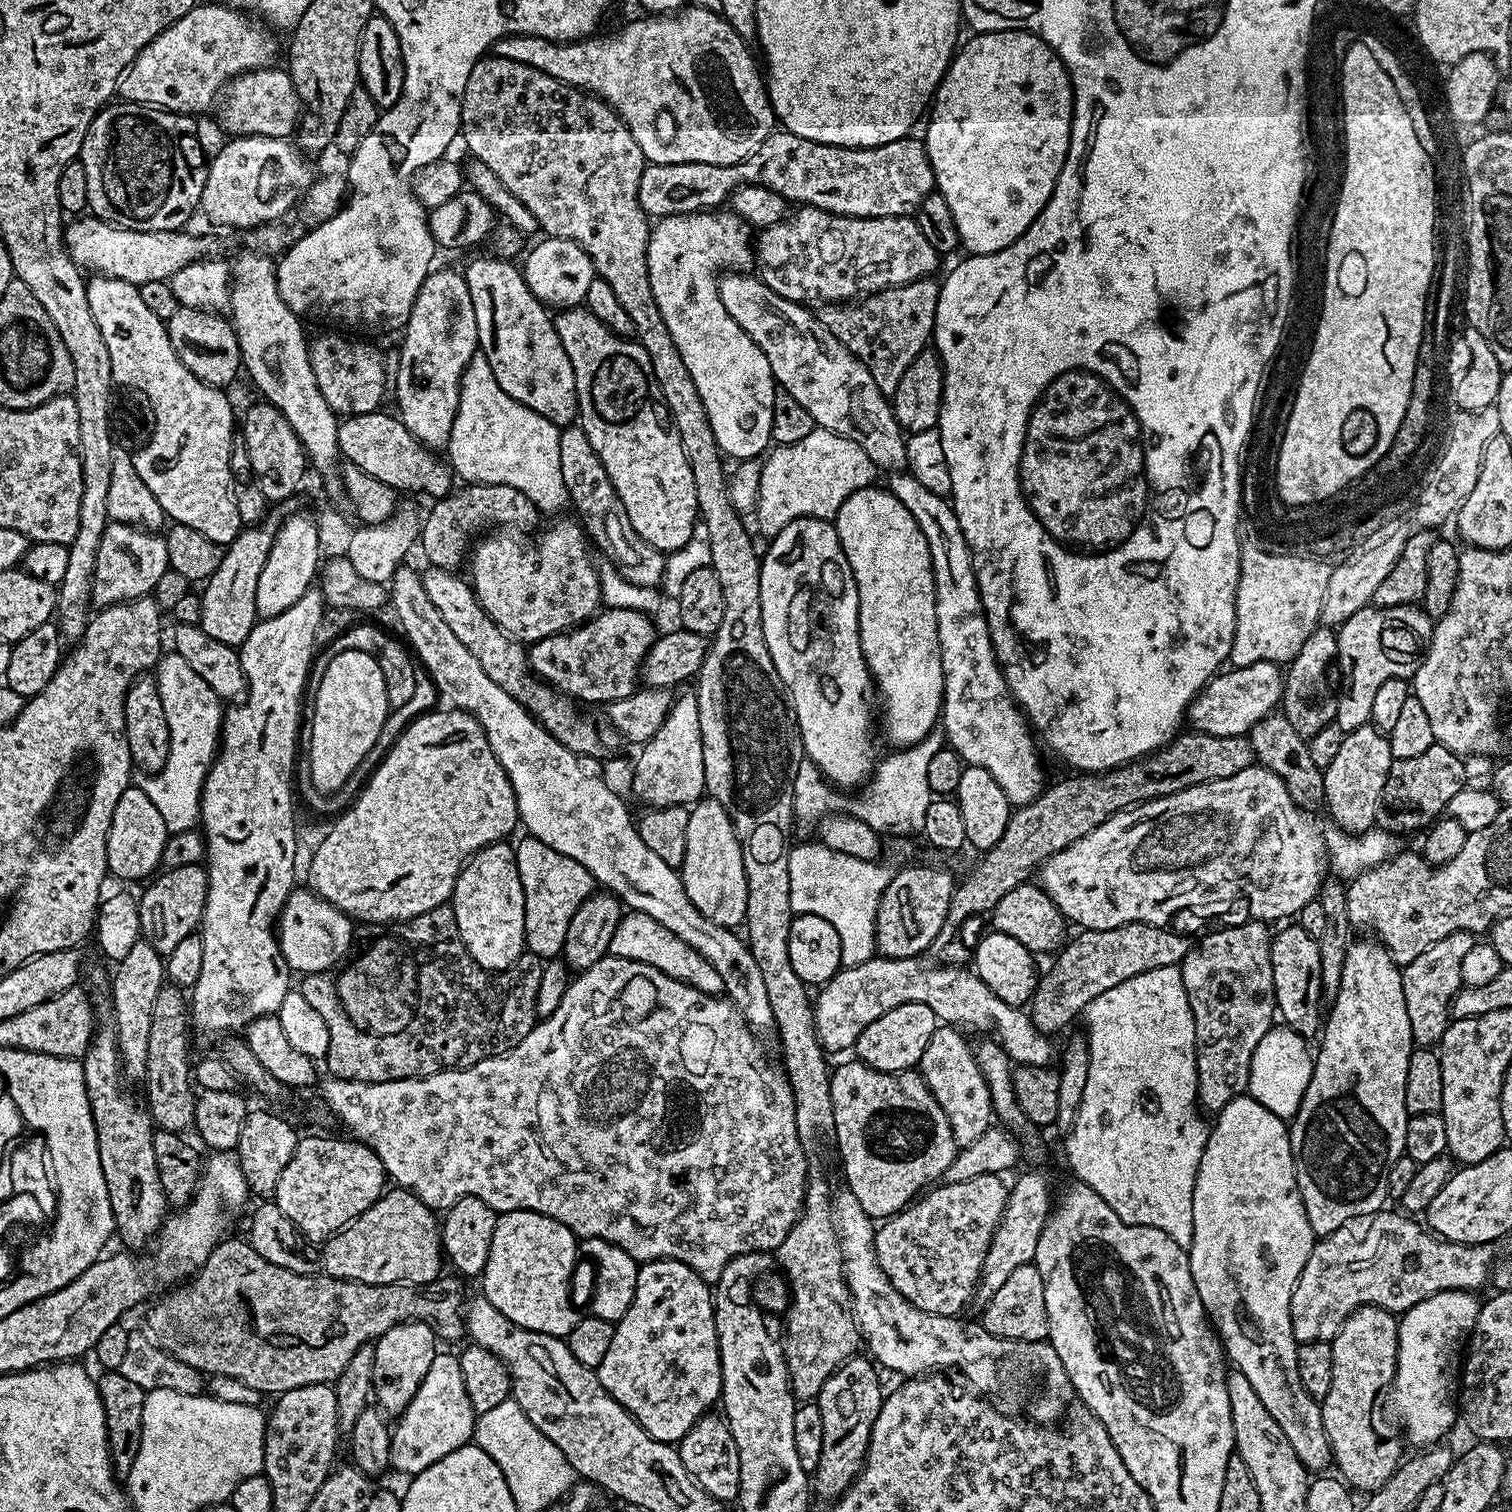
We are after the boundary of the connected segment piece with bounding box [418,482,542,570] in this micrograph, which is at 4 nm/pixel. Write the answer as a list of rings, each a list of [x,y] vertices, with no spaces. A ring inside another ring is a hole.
[[[472,482],[460,487],[449,492],[447,496],[439,497],[433,503],[436,505],[429,510],[428,516],[426,512],[420,525],[418,548],[419,551],[424,551],[427,563],[431,567],[459,569],[459,564],[463,560],[465,563],[469,555],[474,538],[479,537],[485,530],[508,526],[504,524],[513,524],[516,528],[532,528],[536,524],[536,519],[541,519],[540,509],[534,506],[534,502],[530,502],[530,498],[526,498],[526,494],[522,494],[522,490],[514,490],[501,484]]]

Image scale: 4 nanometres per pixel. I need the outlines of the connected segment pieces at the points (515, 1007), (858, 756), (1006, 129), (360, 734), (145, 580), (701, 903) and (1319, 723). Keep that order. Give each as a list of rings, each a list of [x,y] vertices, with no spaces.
[[[451,903],[438,906],[434,910],[426,910],[426,914],[418,914],[409,920],[393,922],[383,926],[365,927],[365,932],[355,937],[350,949],[350,955],[339,966],[326,972],[309,972],[303,977],[304,980],[298,984],[298,990],[322,1014],[322,1022],[326,1022],[326,1030],[330,1030],[330,1046],[326,1057],[326,1065],[333,1077],[337,1080],[354,1080],[358,1084],[377,1084],[378,1082],[394,1082],[405,1080],[411,1076],[429,1076],[435,1072],[442,1072],[450,1068],[460,1068],[469,1064],[476,1064],[485,1060],[488,1056],[502,1056],[526,1034],[538,1022],[536,1014],[536,999],[538,998],[538,985],[542,983],[542,970],[544,964],[541,957],[527,950],[521,952],[520,957],[500,972],[488,972],[466,950],[466,946],[460,937],[460,931],[456,929],[456,919]]]
[[[803,516],[792,520],[777,536],[767,541],[768,549],[763,549],[760,562],[760,589],[762,590],[762,630],[766,638],[766,646],[770,650],[770,658],[774,658],[774,670],[778,670],[778,678],[788,691],[792,699],[794,714],[798,718],[798,726],[804,743],[804,754],[812,760],[825,780],[841,789],[863,785],[871,777],[877,763],[876,744],[872,741],[872,696],[874,700],[874,681],[868,671],[868,663],[862,654],[860,641],[860,627],[858,626],[858,586],[854,582],[854,574],[850,570],[850,562],[842,550],[842,542],[838,538],[835,523],[830,520],[819,520],[813,516]]]
[[[981,32],[971,38],[959,45],[948,73],[940,80],[927,117],[928,133],[922,139],[936,176],[935,191],[946,198],[950,214],[954,214],[961,245],[971,255],[981,256],[1010,246],[1046,206],[1068,157],[1072,80],[1060,55],[1032,32]]]
[[[346,648],[318,676],[320,685],[316,695],[316,713],[308,744],[308,776],[311,787],[322,794],[341,788],[358,770],[358,762],[370,754],[370,746],[378,742],[378,734],[388,717],[389,703],[386,678],[382,666],[370,654]]]
[[[110,522],[102,534],[102,542],[98,546],[98,558],[94,562],[94,578],[92,579],[92,604],[97,609],[108,608],[111,604],[125,604],[128,600],[138,600],[155,593],[158,582],[169,571],[168,551],[164,536],[152,530],[137,528],[134,524],[118,524]]]
[[[704,798],[689,811],[686,826],[686,858],[684,865],[678,870],[682,882],[686,886],[686,894],[690,902],[706,918],[713,920],[723,928],[739,929],[746,914],[746,874],[742,866],[742,850],[732,825],[732,819],[726,814],[721,804],[711,798]]]
[[[1318,626],[1310,634],[1310,638],[1302,642],[1302,650],[1298,650],[1296,657],[1287,665],[1282,715],[1302,737],[1318,734],[1322,726],[1333,723],[1336,719],[1336,696],[1333,685],[1332,688],[1328,685],[1328,664],[1337,663],[1337,650],[1336,632],[1331,627]]]

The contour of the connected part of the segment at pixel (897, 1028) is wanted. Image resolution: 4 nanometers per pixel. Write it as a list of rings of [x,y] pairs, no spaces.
[[[918,1002],[894,1006],[894,1010],[886,1010],[882,1018],[870,1022],[870,1026],[866,1026],[862,1034],[858,1034],[854,1052],[862,1063],[870,1065],[874,1070],[906,1072],[919,1065],[922,1054],[937,1027],[938,1021],[930,1006]]]

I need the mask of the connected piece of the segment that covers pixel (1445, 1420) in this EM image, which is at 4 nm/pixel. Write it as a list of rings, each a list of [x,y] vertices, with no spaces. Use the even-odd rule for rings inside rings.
[[[1442,1290],[1438,1294],[1430,1294],[1422,1302],[1418,1302],[1410,1310],[1406,1310],[1398,1320],[1398,1362],[1396,1363],[1396,1377],[1393,1378],[1390,1385],[1392,1392],[1392,1404],[1396,1407],[1396,1412],[1400,1415],[1400,1420],[1404,1423],[1404,1428],[1408,1431],[1408,1436],[1416,1446],[1431,1446],[1445,1439],[1444,1435],[1451,1430],[1455,1424],[1458,1424],[1458,1381],[1462,1371],[1462,1357],[1466,1351],[1468,1338],[1474,1330],[1474,1322],[1478,1322],[1478,1314],[1482,1303],[1481,1297],[1476,1292],[1463,1292],[1462,1290]]]

